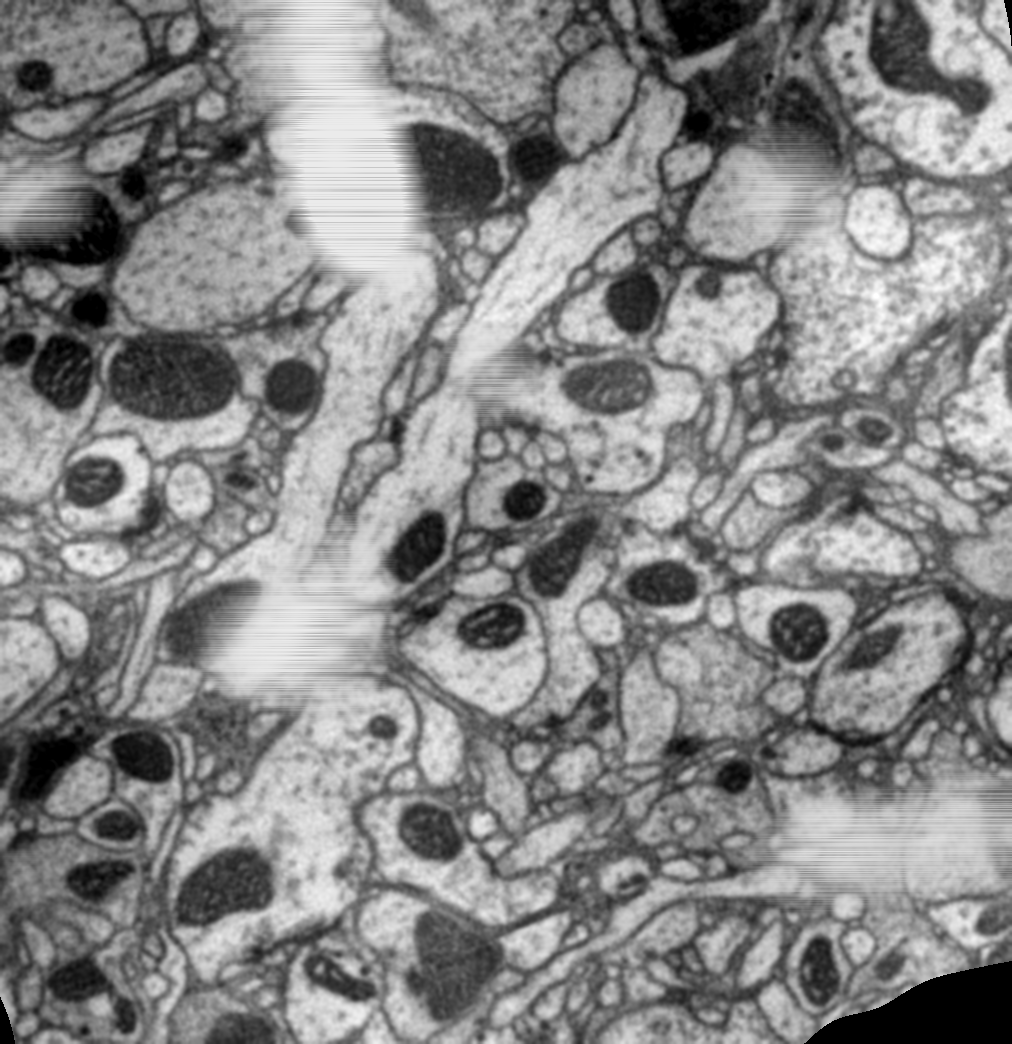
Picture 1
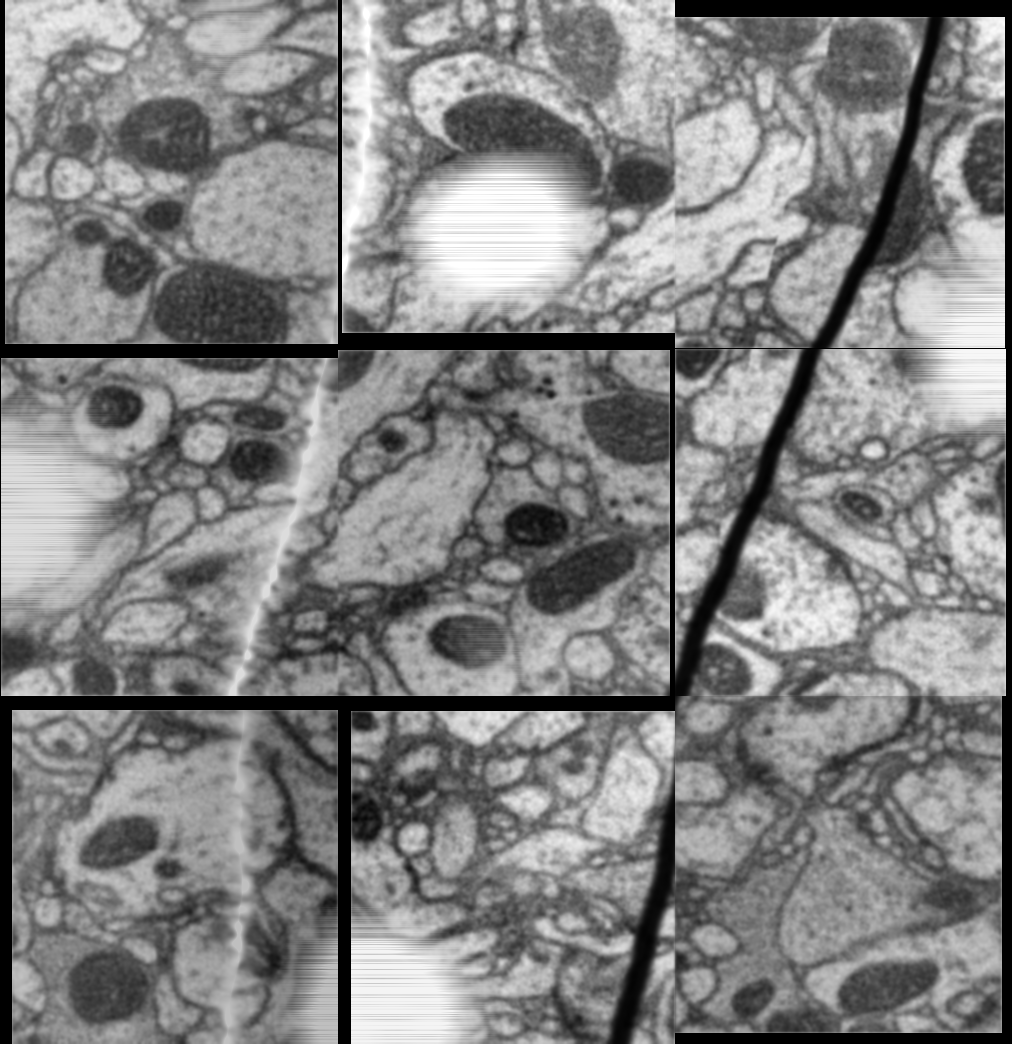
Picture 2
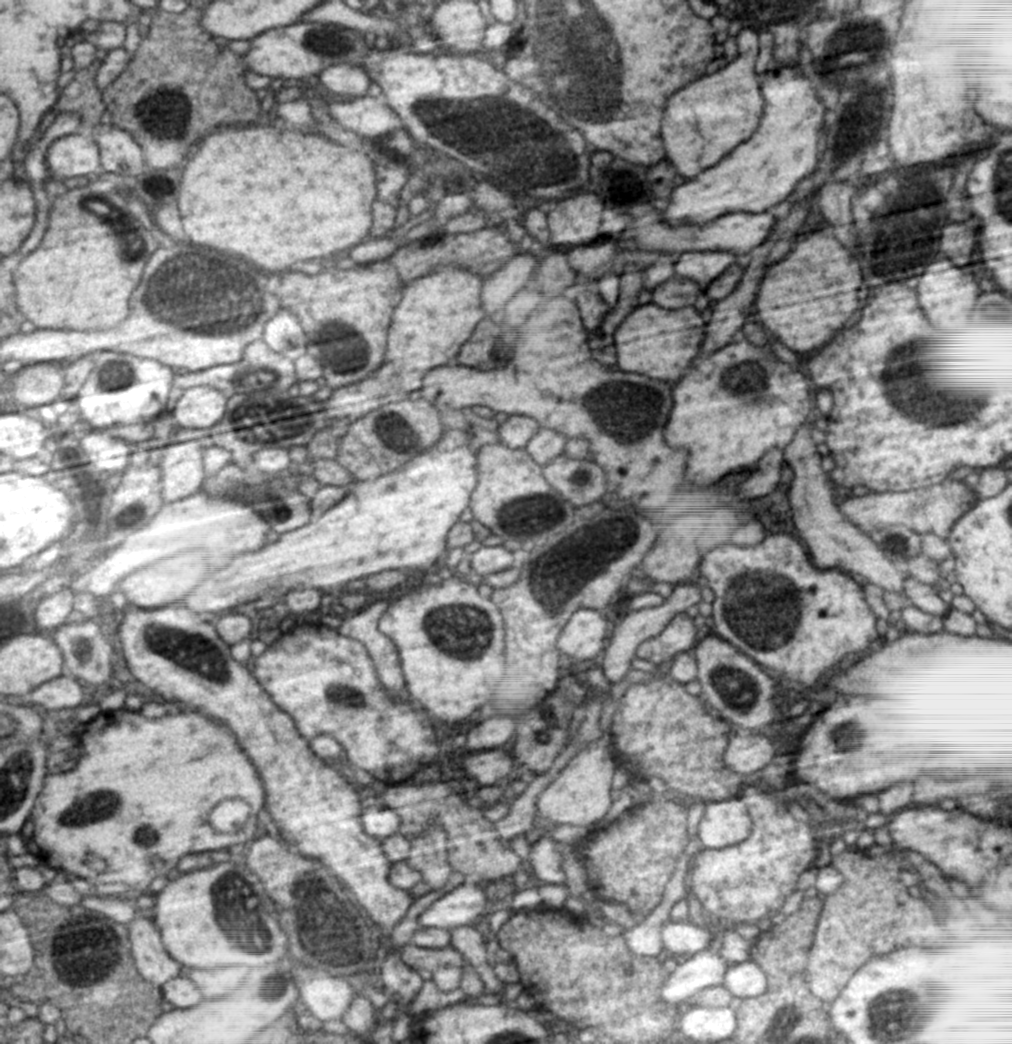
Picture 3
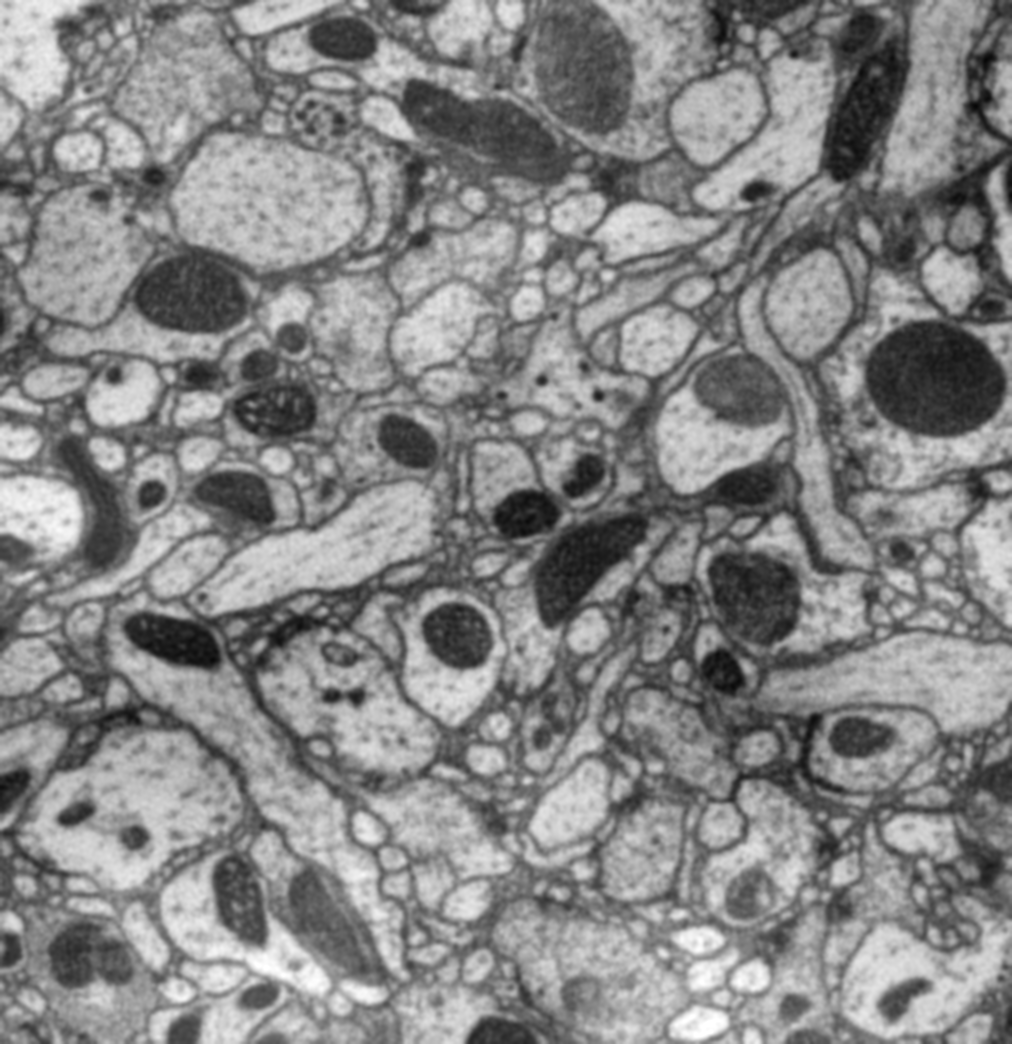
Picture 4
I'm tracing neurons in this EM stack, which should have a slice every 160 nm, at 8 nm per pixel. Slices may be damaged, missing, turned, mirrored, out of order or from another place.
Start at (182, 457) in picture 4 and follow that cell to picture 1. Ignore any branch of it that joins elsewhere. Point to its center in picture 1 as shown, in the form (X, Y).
(163, 592)

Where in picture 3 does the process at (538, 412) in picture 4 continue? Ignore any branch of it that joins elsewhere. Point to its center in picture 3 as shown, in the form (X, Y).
(514, 433)

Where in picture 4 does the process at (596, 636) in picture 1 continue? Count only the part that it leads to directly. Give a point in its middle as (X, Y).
(589, 631)

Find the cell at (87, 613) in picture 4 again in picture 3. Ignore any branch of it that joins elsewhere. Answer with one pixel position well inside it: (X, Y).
(91, 657)

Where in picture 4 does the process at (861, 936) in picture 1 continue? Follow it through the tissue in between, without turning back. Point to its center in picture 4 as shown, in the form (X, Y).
(699, 1023)

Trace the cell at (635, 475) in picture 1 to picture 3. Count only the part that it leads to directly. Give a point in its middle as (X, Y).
(552, 378)

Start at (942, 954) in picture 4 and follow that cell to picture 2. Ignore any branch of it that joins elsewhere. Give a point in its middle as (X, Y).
(930, 966)

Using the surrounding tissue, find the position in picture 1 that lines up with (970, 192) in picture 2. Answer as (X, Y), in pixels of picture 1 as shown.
(886, 85)

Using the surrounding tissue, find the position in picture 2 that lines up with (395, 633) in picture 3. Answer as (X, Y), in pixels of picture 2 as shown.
(399, 647)

